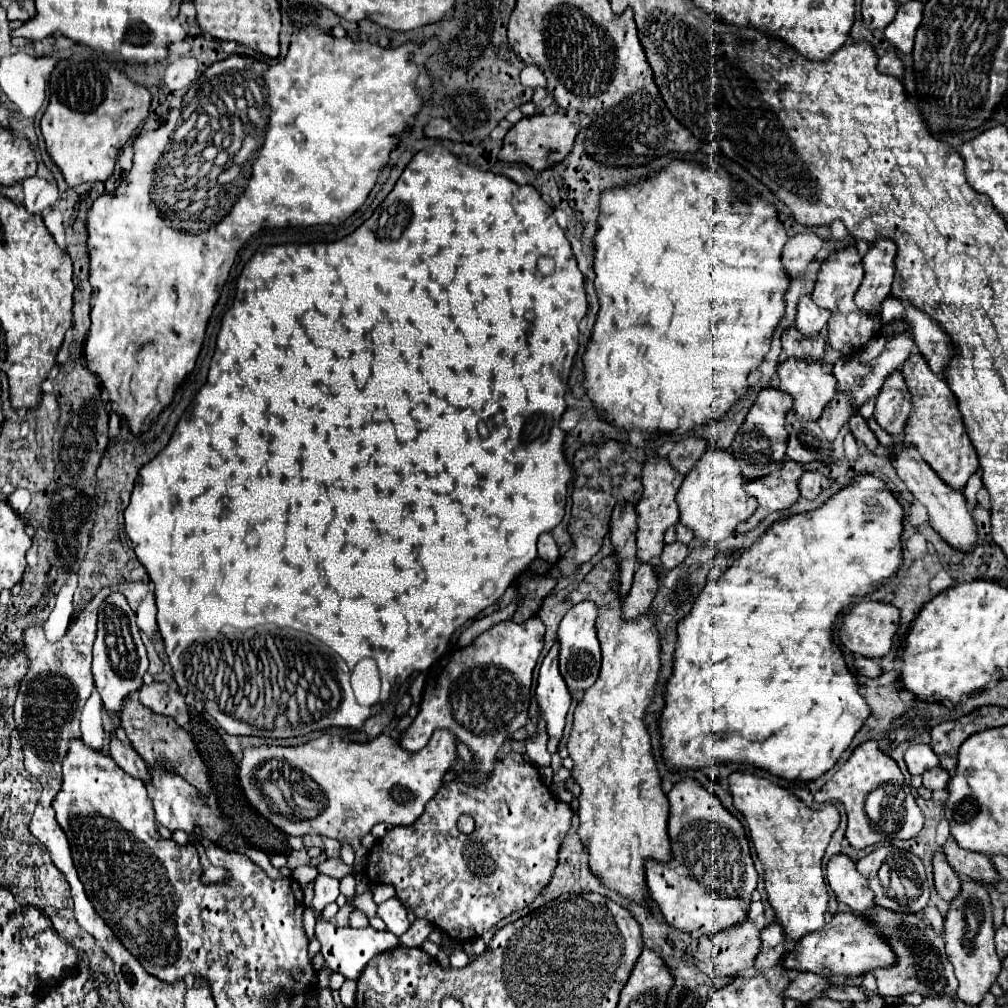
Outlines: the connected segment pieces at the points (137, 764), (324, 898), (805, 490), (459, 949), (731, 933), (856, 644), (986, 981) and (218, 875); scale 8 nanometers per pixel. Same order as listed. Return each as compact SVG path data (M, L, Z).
M117 737L111 739L109 755L125 773L149 783L149 767L145 765L145 761L131 747L125 747Z
M319 875L315 879L315 897L313 897L313 909L315 913L323 913L323 909L333 903L339 897L339 879L329 875Z
M811 471L803 473L799 489L801 489L801 497L813 501L821 491L821 475L819 473L811 473Z
M453 943L453 951L449 959L451 959L451 967L465 967L469 963L467 953L463 951L463 943Z
M749 919L743 921L737 927L725 929L721 933L717 933L715 937L703 937L699 939L699 949L695 953L695 965L699 971L703 971L705 975L709 975L711 979L717 977L747 977L753 961L761 949L761 939L759 939L761 929L755 927Z
M861 601L843 617L839 639L853 655L879 659L891 651L893 635L897 633L897 627L899 627L899 609L895 605L877 603L877 601Z
M963 881L961 893L949 903L949 913L945 917L945 949L959 981L957 999L967 1005L979 1005L983 995L991 989L991 985L997 981L997 975L1001 973L1001 961L993 943L991 899L985 885L977 881Z
M201 843L197 845L197 849L199 849L199 855L201 855L201 865L203 865L203 881L205 883L219 883L219 881L223 881L227 871L221 869L221 867L213 867L209 863L209 859L205 857L205 851L201 849Z

